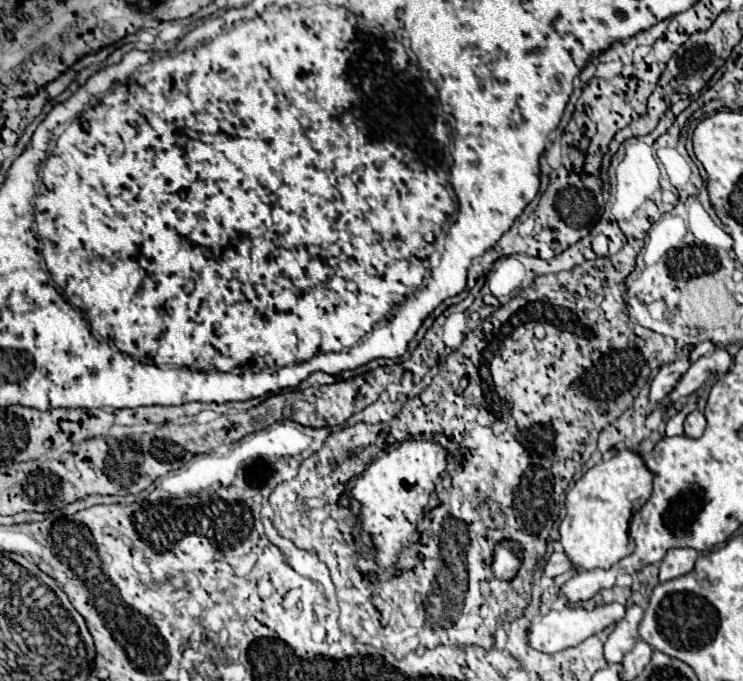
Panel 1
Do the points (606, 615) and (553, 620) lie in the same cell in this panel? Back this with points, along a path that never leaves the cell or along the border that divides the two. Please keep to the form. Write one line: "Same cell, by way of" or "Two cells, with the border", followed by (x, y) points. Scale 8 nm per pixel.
Same cell, by way of (580, 621)

